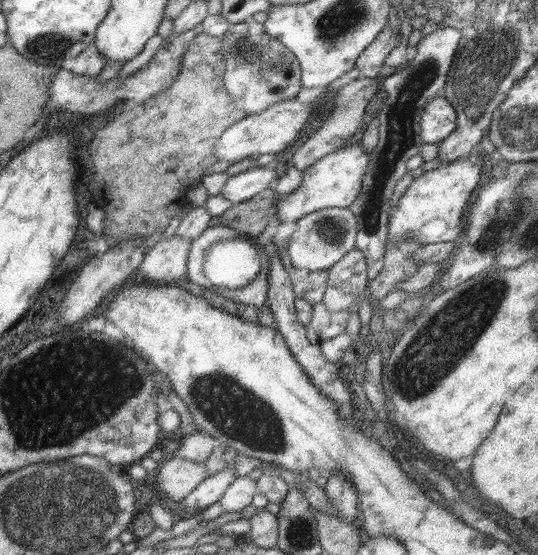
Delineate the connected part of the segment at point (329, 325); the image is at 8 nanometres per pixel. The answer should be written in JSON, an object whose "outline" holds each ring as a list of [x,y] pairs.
{"outline":[[[322,302],[312,306],[310,322],[304,327],[306,340],[318,346],[322,341],[332,339],[345,331],[348,310],[329,311]]]}

